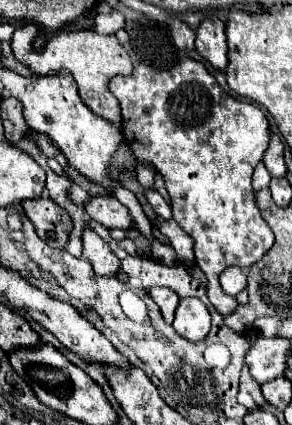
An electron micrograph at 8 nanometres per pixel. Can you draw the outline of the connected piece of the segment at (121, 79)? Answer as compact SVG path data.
M138 16L136 20L128 18L124 30L130 34L130 44L138 58L146 62L136 66L130 76L114 76L114 80L110 80L110 90L118 98L122 108L124 140L130 146L137 162L154 166L154 170L160 172L166 180L166 190L172 198L174 220L188 236L192 236L196 264L208 278L206 294L220 314L232 314L238 302L234 296L228 296L222 290L220 274L230 266L252 266L274 244L274 234L266 220L260 216L260 210L256 206L256 194L252 190L254 166L262 160L270 142L268 118L256 104L236 100L224 94L216 78L204 68L204 64L192 58L186 58L176 64L176 48L166 26L154 24L152 20Z

